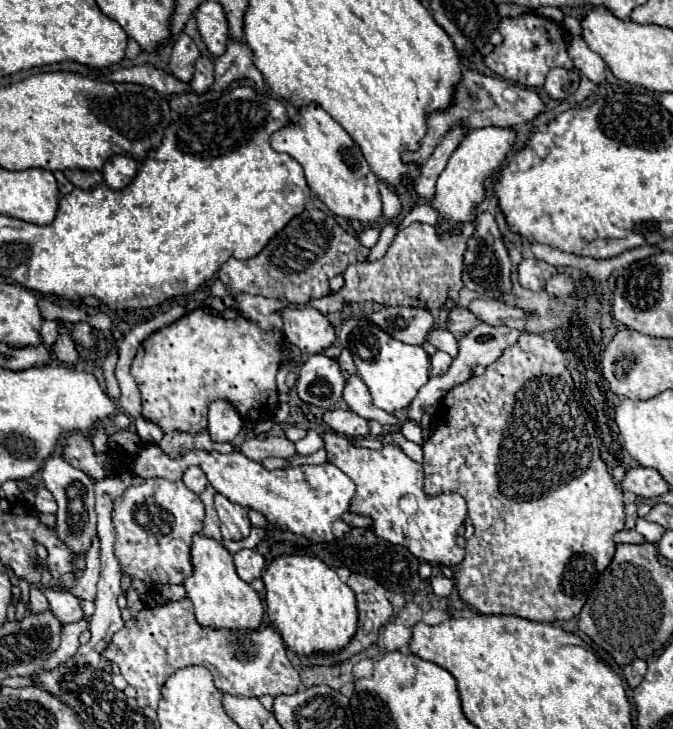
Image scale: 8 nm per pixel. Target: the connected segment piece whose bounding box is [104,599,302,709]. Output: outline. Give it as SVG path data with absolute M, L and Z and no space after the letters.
M188 599L172 601L156 609L142 609L114 635L104 657L116 661L122 677L136 689L136 701L142 709L156 709L166 679L190 665L206 667L222 693L238 697L292 695L302 687L300 675L286 655L284 641L272 627L262 625L258 631L216 631L200 627Z

